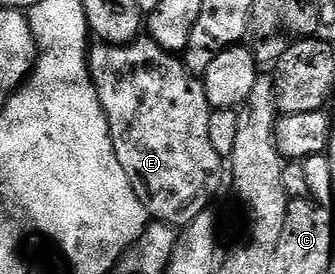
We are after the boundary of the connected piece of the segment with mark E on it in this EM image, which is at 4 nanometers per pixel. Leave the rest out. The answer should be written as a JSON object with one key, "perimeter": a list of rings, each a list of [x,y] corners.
{"perimeter":[[[142,35],[137,40],[126,45],[107,45],[97,43],[90,48],[89,52],[89,74],[95,83],[95,91],[99,95],[99,103],[107,115],[107,123],[111,131],[111,139],[115,147],[115,155],[119,163],[123,166],[123,171],[127,171],[127,179],[131,179],[131,187],[135,195],[145,204],[145,210],[148,211],[153,221],[162,221],[163,224],[170,227],[184,227],[191,224],[203,211],[210,208],[217,197],[217,192],[221,189],[221,173],[223,177],[223,158],[218,151],[211,145],[210,132],[208,130],[208,119],[211,114],[209,100],[205,94],[205,83],[200,76],[190,73],[189,69],[180,56],[169,53],[159,43],[155,43],[153,38],[148,35]]]}

